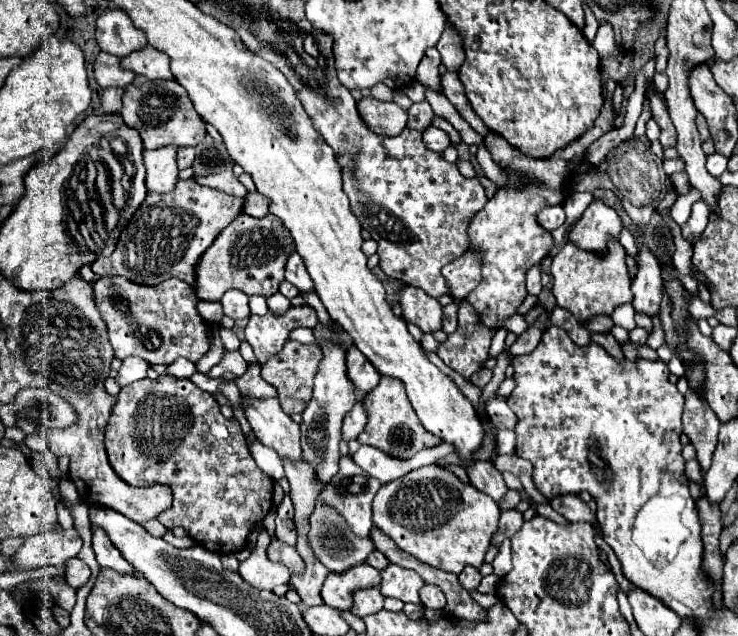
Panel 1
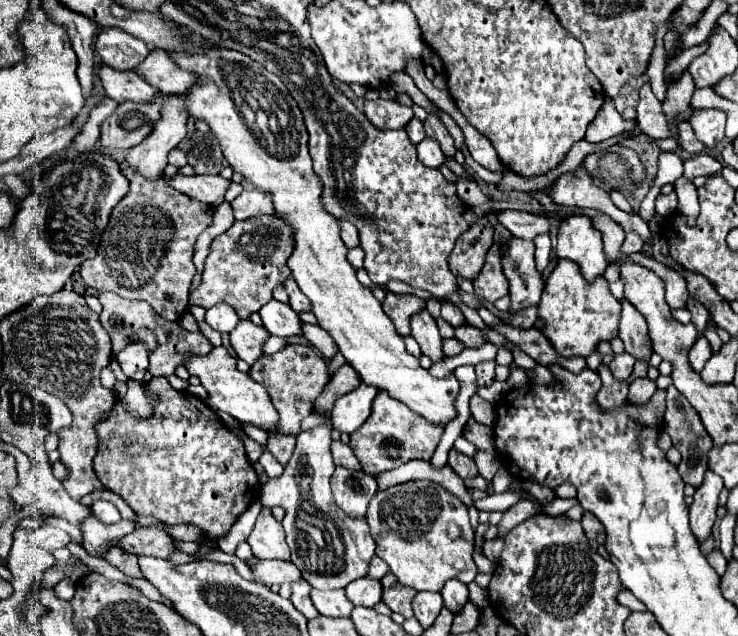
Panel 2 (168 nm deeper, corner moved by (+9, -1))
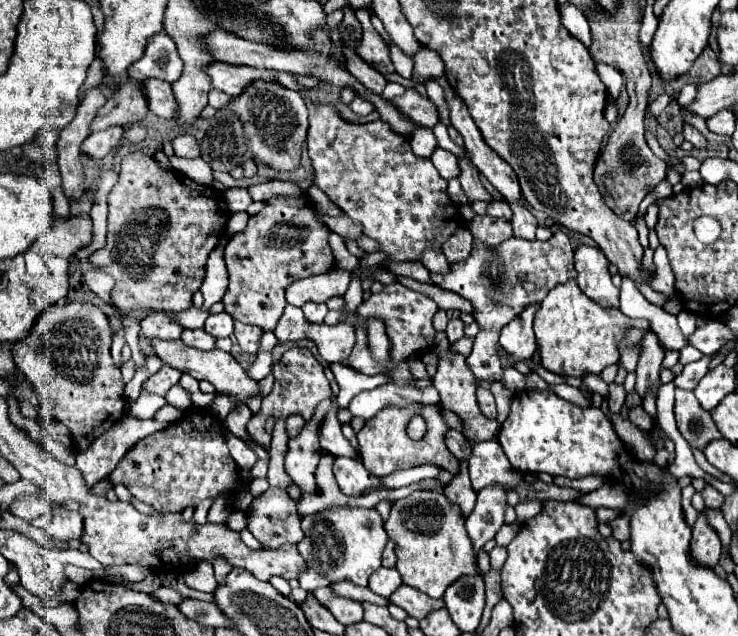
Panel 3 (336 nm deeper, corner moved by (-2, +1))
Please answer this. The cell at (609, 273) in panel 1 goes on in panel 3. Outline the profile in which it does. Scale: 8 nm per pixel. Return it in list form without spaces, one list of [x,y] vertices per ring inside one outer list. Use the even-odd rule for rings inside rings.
[[[577,280],[559,284],[545,296],[539,314],[535,316],[535,336],[541,350],[541,364],[555,374],[583,376],[587,372],[601,374],[601,370],[619,360],[619,342],[627,330],[643,328],[649,330],[647,320],[633,320],[617,306],[601,306],[577,286]]]

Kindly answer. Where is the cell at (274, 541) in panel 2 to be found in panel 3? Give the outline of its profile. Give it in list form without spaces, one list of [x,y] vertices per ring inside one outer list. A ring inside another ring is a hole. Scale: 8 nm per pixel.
[[[269,488],[253,500],[247,528],[263,544],[263,548],[271,550],[285,544],[297,544],[303,538],[295,502],[279,488]]]

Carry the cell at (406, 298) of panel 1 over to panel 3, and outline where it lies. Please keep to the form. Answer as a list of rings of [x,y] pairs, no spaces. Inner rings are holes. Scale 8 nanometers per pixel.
[[[437,332],[435,336],[435,344],[433,350],[439,354],[439,364],[437,364],[437,374],[433,376],[433,386],[437,388],[439,396],[441,396],[441,406],[447,410],[453,410],[455,414],[461,416],[465,430],[463,434],[467,436],[469,442],[479,442],[479,440],[495,440],[497,432],[499,432],[499,422],[497,420],[489,420],[483,418],[483,414],[479,412],[477,400],[475,400],[475,382],[473,382],[473,374],[467,366],[465,356],[457,354],[451,350],[451,342],[447,340],[445,332]]]

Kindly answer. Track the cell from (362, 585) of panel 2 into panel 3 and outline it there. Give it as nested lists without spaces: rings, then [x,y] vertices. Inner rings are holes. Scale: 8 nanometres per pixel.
[[[379,568],[369,578],[369,588],[375,594],[381,594],[385,598],[389,598],[399,586],[401,586],[401,576],[399,576],[399,572],[395,568]]]

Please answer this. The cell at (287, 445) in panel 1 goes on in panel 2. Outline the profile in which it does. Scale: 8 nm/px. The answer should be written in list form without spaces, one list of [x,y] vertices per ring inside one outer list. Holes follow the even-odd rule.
[[[224,346],[212,348],[212,352],[206,356],[186,356],[184,366],[190,372],[190,376],[200,378],[202,386],[208,392],[206,404],[212,406],[216,412],[226,412],[242,424],[252,422],[254,426],[272,432],[274,424],[278,422],[278,412],[274,410],[268,392],[264,392],[264,388],[258,382],[254,382],[248,374],[242,374],[236,368],[236,358],[230,356]]]

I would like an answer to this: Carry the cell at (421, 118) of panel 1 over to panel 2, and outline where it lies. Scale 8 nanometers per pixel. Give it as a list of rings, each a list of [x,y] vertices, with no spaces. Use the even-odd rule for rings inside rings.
[[[414,118],[412,122],[408,122],[406,132],[408,132],[408,138],[410,138],[410,142],[412,142],[412,144],[420,144],[420,140],[424,140],[424,138],[426,138],[424,124],[422,124],[418,118]]]

